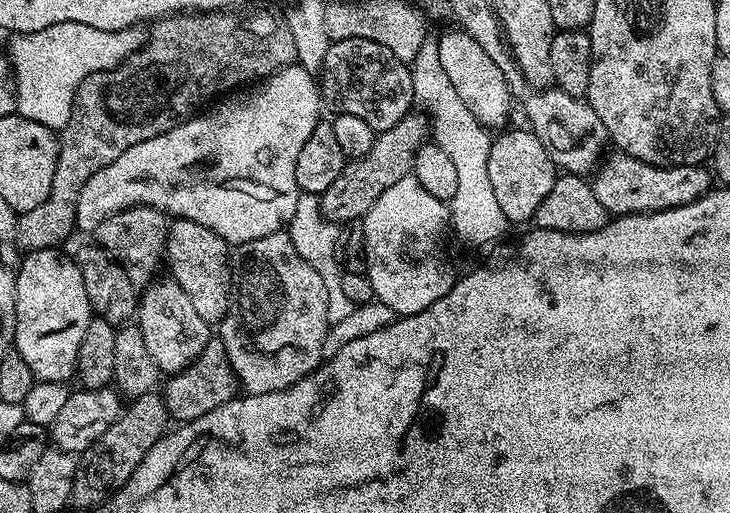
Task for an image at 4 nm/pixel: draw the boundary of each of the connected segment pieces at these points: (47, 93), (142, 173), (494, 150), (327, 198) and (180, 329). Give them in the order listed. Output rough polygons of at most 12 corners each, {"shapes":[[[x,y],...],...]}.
{"shapes":[[[58,22],[13,35],[16,112],[62,130],[90,74],[146,39]],[[296,62],[118,154],[76,228],[145,204],[230,246],[289,223],[321,123]],[[524,126],[493,139],[486,171],[509,225],[535,217],[558,169]],[[411,110],[319,193],[337,226],[364,217],[430,140]],[[171,278],[138,296],[161,373],[186,370],[214,332]]]}

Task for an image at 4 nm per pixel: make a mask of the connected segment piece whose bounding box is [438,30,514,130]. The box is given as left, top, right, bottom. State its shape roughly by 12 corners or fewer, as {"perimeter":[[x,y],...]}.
{"perimeter":[[470,34],[438,40],[442,70],[470,114],[503,129],[514,97]]}

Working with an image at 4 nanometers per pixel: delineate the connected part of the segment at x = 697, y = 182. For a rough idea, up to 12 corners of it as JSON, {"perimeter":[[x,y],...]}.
{"perimeter":[[609,155],[590,180],[613,217],[705,196],[713,173]]}

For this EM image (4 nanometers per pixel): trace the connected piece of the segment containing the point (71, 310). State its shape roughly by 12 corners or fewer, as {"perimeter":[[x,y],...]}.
{"perimeter":[[59,247],[15,269],[14,351],[37,381],[71,381],[94,318]]}

